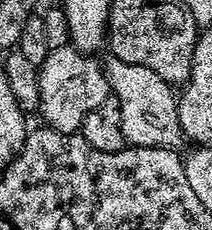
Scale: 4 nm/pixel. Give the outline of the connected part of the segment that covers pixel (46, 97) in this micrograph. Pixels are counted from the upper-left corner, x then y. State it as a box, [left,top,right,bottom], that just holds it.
[39,46,110,133]

